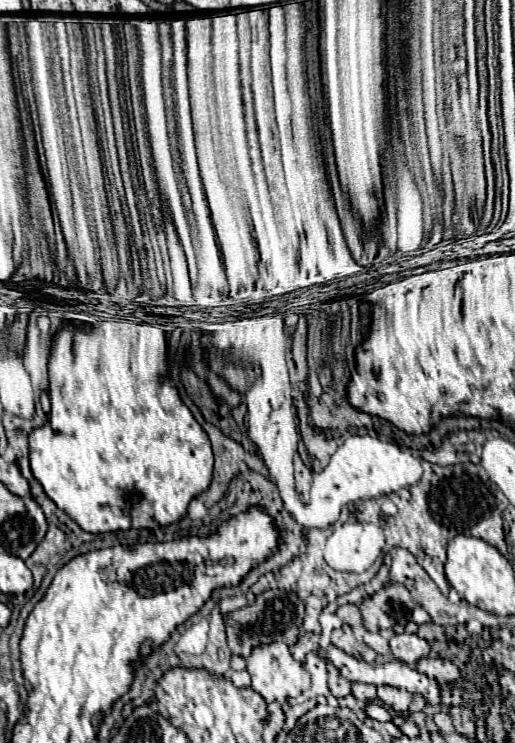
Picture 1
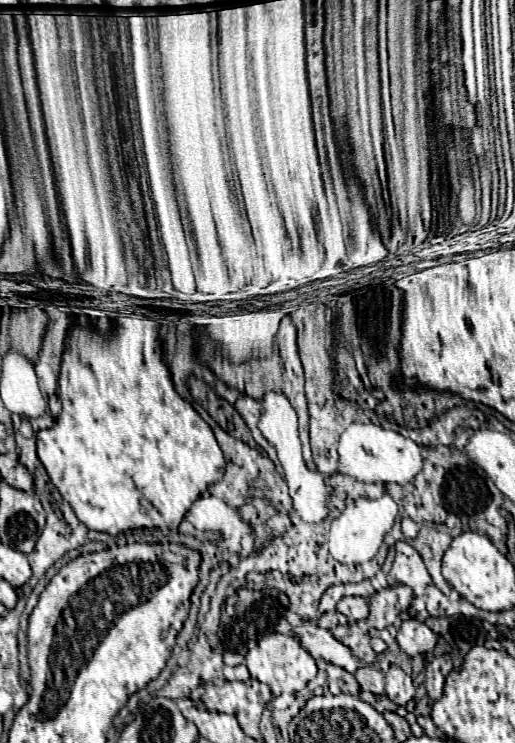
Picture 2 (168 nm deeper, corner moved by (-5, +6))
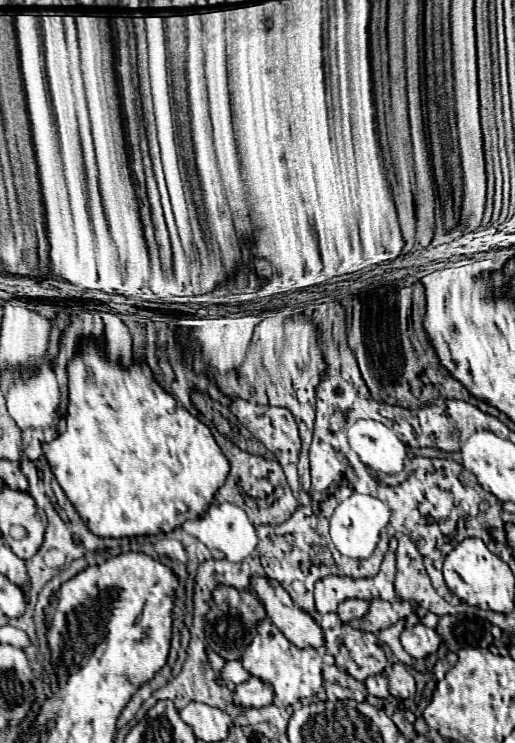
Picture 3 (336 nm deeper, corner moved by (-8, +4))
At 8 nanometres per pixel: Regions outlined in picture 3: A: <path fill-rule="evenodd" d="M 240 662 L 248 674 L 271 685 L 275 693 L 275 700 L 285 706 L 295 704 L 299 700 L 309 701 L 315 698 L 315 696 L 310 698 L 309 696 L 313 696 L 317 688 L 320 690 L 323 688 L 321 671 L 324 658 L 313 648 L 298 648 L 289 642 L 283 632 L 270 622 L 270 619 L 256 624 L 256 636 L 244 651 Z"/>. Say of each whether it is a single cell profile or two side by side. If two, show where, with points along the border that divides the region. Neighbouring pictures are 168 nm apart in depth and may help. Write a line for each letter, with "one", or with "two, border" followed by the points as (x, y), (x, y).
A: one

